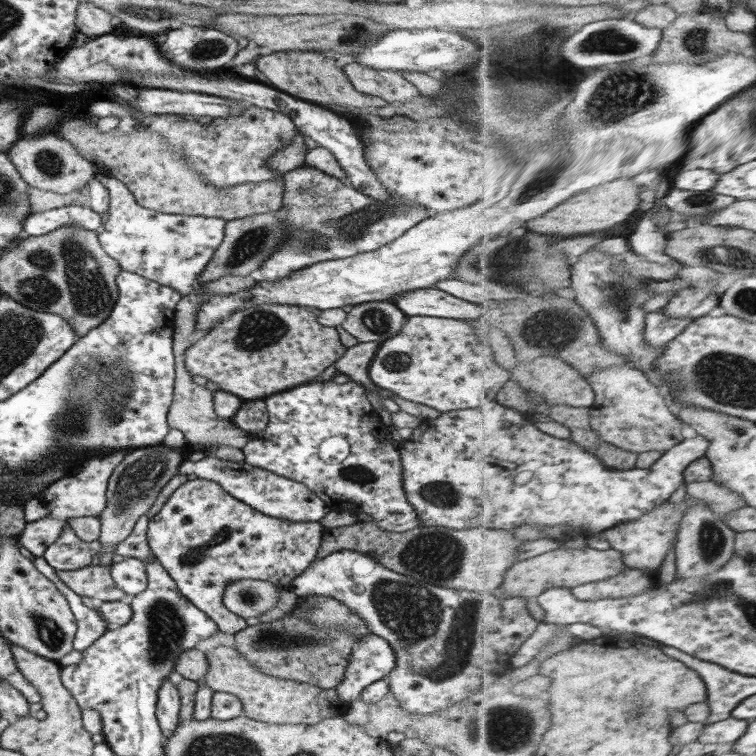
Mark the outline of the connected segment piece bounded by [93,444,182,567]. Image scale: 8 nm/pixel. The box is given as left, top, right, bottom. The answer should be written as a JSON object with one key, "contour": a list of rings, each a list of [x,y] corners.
{"contour":[[[161,444],[145,446],[127,452],[121,462],[111,471],[105,491],[105,507],[98,514],[100,519],[99,555],[94,564],[108,567],[115,552],[115,546],[131,532],[139,517],[146,514],[161,487],[177,472],[181,463],[179,448],[165,448]]]}

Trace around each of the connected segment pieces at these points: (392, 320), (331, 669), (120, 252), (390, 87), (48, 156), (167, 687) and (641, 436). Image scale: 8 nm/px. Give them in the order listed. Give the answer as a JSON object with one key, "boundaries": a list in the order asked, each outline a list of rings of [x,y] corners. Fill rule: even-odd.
{"boundaries":[[[[388,301],[354,305],[340,325],[358,342],[378,342],[393,337],[403,327],[406,315]]],[[[295,609],[287,611],[283,617],[273,621],[261,622],[243,627],[235,632],[235,650],[259,672],[295,680],[321,689],[333,689],[343,679],[347,657],[356,644],[355,635],[345,627],[322,628],[321,638],[317,636],[317,625],[305,622],[303,617],[295,614]]],[[[102,174],[100,181],[108,192],[107,221],[97,240],[101,248],[110,258],[113,258],[120,270],[137,274],[142,278],[157,282],[175,290],[181,297],[189,297],[200,292],[202,284],[198,281],[201,272],[207,267],[207,262],[222,241],[223,228],[226,221],[221,218],[200,217],[199,215],[163,214],[139,206],[129,189],[113,176]]],[[[357,62],[342,66],[353,90],[390,102],[410,102],[419,96],[417,89],[398,71],[365,69]]],[[[46,133],[23,136],[19,138],[15,144],[11,145],[10,148],[5,152],[8,159],[13,163],[21,180],[25,184],[29,184],[37,190],[50,190],[51,192],[57,193],[70,193],[82,190],[85,188],[87,181],[94,176],[91,170],[91,162],[83,160],[83,155],[79,154],[77,149],[71,146],[71,143],[67,139],[61,139],[58,134]]],[[[163,679],[163,685],[159,685],[159,689],[157,689],[157,702],[154,713],[164,740],[173,733],[175,725],[180,722],[179,707],[180,700],[175,685],[169,679]]],[[[630,364],[607,366],[601,370],[595,370],[593,376],[589,376],[588,380],[596,392],[596,404],[590,407],[591,424],[601,440],[639,454],[653,450],[665,452],[684,440],[681,418],[670,410],[671,403],[668,397],[663,394],[663,387],[654,385],[643,370]]]]}

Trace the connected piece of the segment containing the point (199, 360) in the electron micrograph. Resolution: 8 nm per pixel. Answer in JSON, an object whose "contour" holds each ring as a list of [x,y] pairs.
{"contour":[[[259,304],[231,313],[225,322],[221,321],[201,340],[197,340],[185,349],[183,362],[191,376],[194,374],[204,376],[207,381],[219,384],[223,392],[243,401],[264,400],[273,394],[314,380],[324,368],[333,364],[345,352],[345,349],[333,327],[325,327],[317,323],[316,312],[313,310],[285,304]]]}

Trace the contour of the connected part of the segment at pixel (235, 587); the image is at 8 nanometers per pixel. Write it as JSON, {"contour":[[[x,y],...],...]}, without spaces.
{"contour":[[[243,578],[223,588],[222,603],[242,620],[258,618],[259,614],[275,607],[277,591],[281,591],[281,588],[275,588],[271,582]]]}

